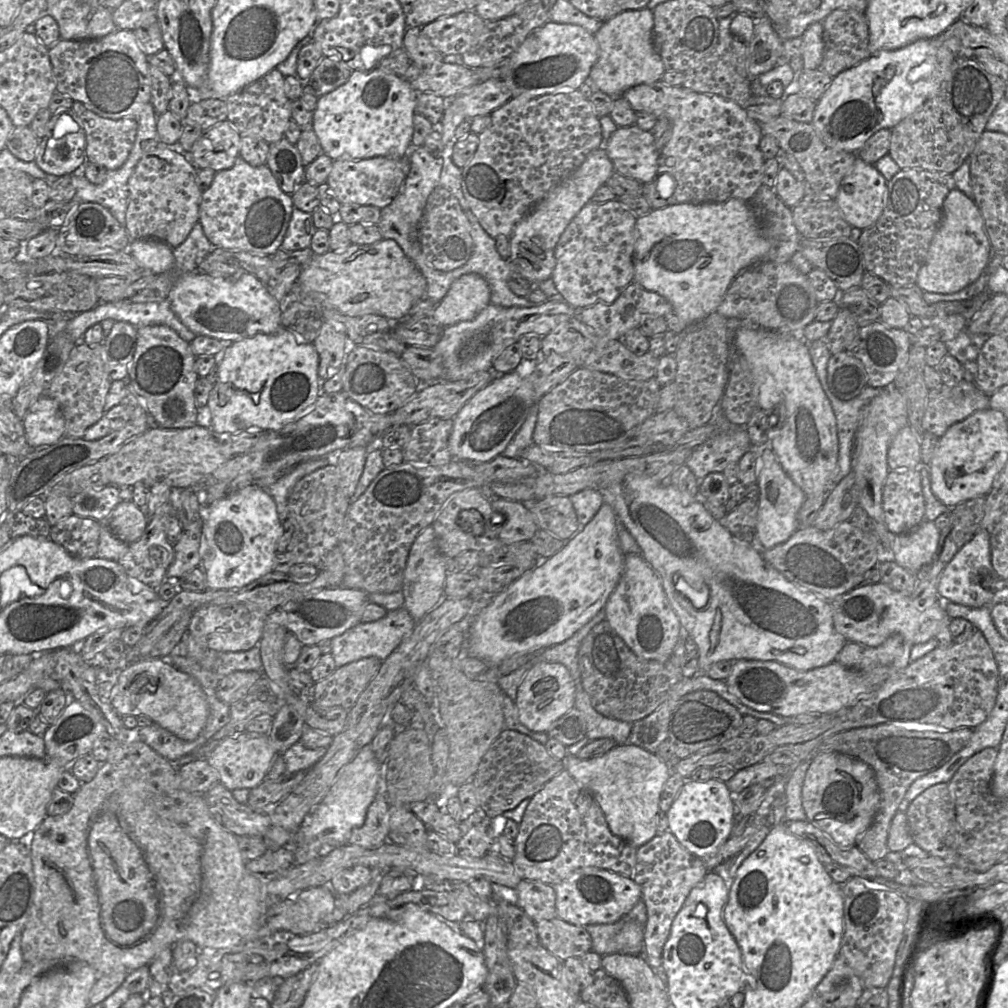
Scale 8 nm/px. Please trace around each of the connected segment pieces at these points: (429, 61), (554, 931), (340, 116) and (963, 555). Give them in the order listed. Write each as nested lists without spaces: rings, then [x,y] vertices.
[[[421,27],[407,28],[403,46],[412,63],[418,67],[441,66],[444,55],[441,54],[422,33]]]
[[[556,917],[538,922],[537,930],[540,944],[561,961],[592,951],[592,937],[584,926]]]
[[[379,68],[370,72],[353,70],[346,83],[318,98],[313,111],[313,131],[322,153],[333,161],[408,156],[412,148],[417,94],[403,77],[396,74]]]
[[[980,528],[947,564],[938,582],[938,593],[944,602],[954,602],[969,607],[990,605],[1000,587],[1000,579],[991,563],[991,530]]]

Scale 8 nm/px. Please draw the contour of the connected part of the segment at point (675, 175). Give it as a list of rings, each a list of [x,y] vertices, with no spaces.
[[[658,81],[634,86],[622,94],[635,111],[646,111],[656,117],[666,116],[672,122],[672,134],[659,153],[657,175],[659,194],[667,204],[723,202],[739,198],[750,202],[762,186],[765,159],[759,149],[761,125],[731,100],[719,95],[697,93],[680,86]]]

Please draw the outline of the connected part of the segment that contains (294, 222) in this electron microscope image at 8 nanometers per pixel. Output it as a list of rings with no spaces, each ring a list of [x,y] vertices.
[[[294,208],[280,249],[298,251],[309,248],[316,231],[312,214]]]

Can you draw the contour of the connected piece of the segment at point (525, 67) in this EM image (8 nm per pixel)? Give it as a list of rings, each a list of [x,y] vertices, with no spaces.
[[[547,21],[533,30],[510,57],[511,68],[504,81],[512,97],[572,92],[587,80],[598,57],[598,43],[586,29]]]

